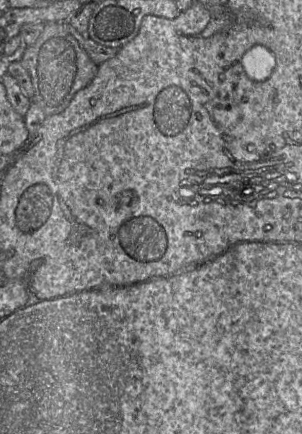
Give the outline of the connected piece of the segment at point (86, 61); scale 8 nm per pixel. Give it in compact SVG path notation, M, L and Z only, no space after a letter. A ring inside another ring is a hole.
M67 21L45 23L44 31L38 40L19 52L19 59L28 71L34 87L31 101L39 105L46 116L63 112L74 95L86 87L98 71L98 65L70 33L68 25Z

